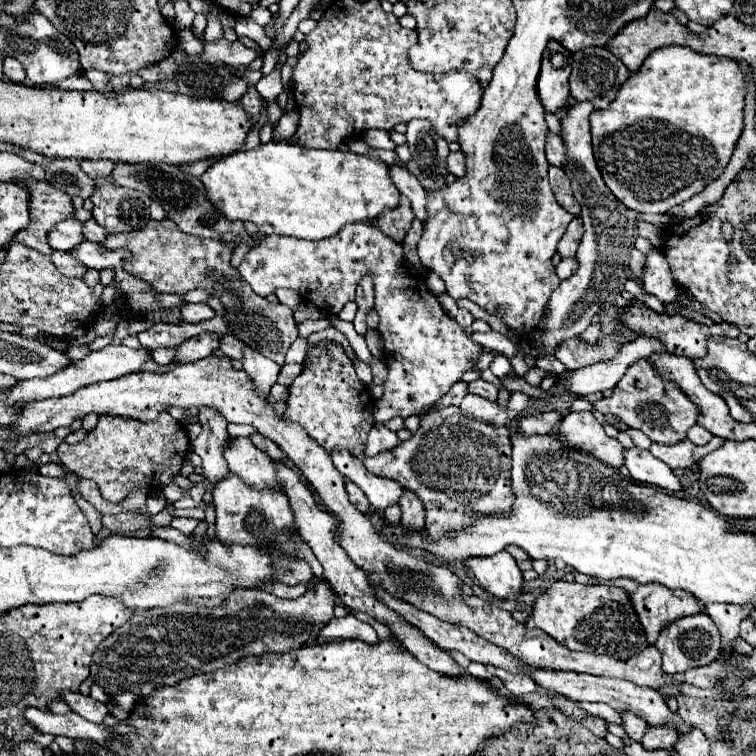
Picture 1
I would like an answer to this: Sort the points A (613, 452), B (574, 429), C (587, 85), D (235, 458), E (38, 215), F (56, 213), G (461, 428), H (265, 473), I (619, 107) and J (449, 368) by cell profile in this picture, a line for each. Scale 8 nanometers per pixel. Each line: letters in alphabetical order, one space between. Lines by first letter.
A B
C
D H
E F
G
I
J

